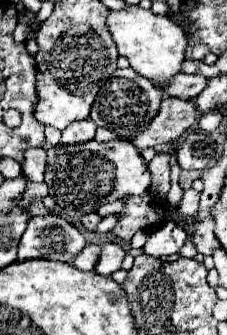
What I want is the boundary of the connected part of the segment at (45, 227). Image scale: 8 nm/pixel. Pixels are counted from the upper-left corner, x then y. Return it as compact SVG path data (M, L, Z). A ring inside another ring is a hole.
M31 216L17 248L17 260L59 260L73 262L85 246L83 234L61 216Z

